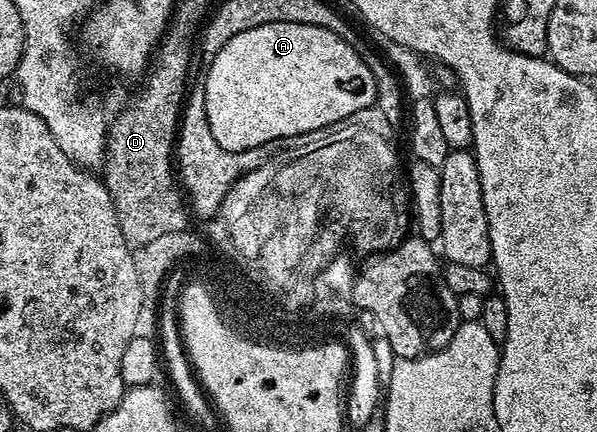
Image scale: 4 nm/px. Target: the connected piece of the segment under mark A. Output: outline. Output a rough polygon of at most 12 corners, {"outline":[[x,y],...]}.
{"outline":[[261,24],[214,51],[209,132],[241,152],[376,105],[332,27]]}

